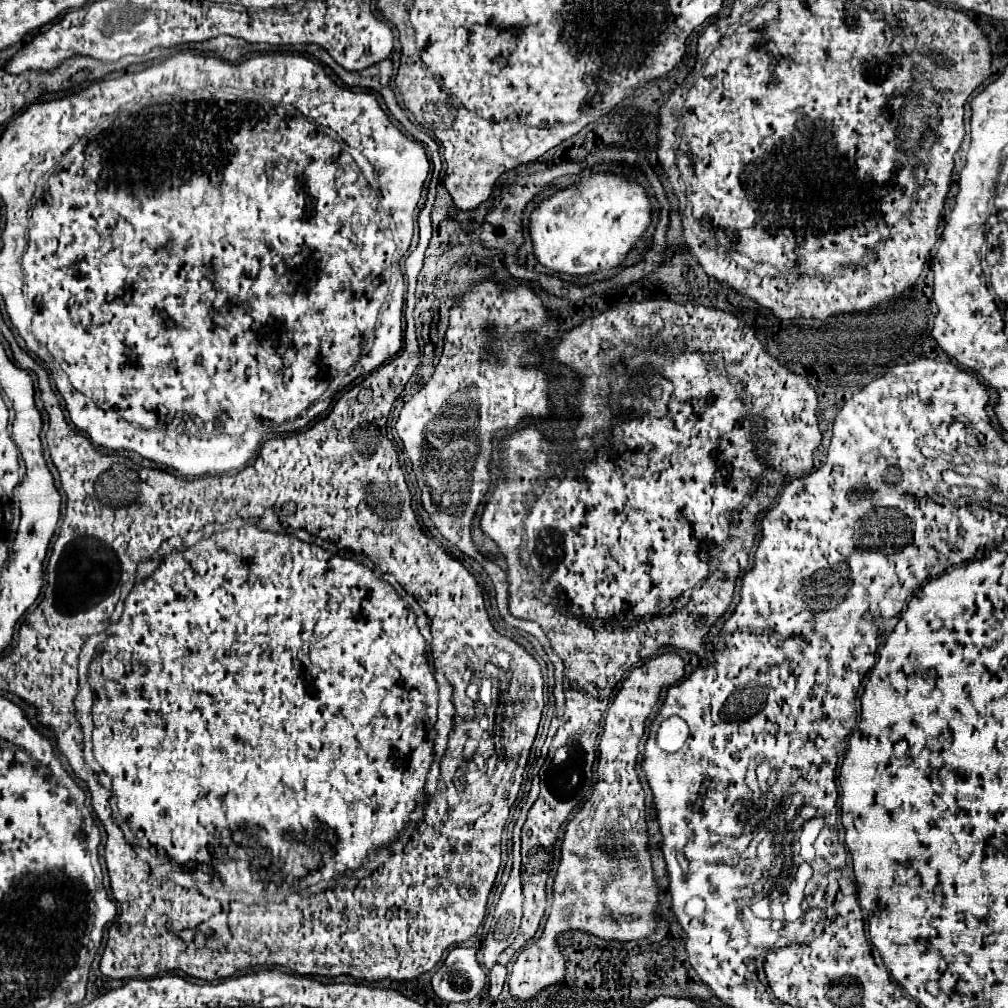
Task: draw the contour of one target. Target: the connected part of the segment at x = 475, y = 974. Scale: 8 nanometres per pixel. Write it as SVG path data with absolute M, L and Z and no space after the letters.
M453 948L431 978L433 992L447 1002L473 1000L487 984L487 976L475 960L475 948Z

